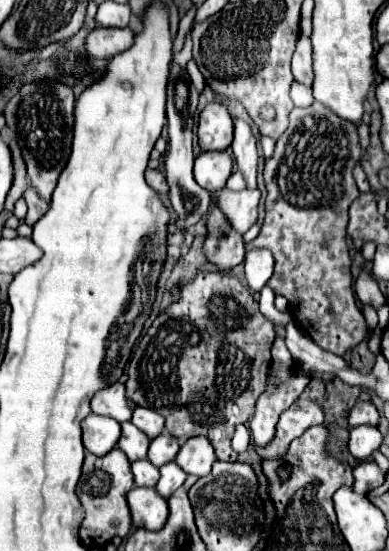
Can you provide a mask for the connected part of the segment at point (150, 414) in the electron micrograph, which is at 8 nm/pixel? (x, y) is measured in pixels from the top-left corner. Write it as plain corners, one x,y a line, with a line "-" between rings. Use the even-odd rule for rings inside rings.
136,407
130,421
132,421
140,431
144,431
150,439
158,437
158,435
164,431
164,417
158,415
156,411
152,411
152,409
146,409
146,407

